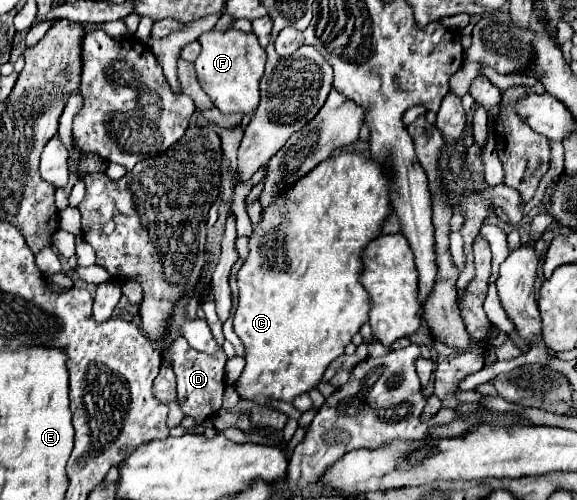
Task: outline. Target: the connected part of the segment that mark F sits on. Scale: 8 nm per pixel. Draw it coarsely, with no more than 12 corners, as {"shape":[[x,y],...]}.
{"shape":[[208,31],[194,67],[222,113],[252,113],[266,51],[256,35]]}

